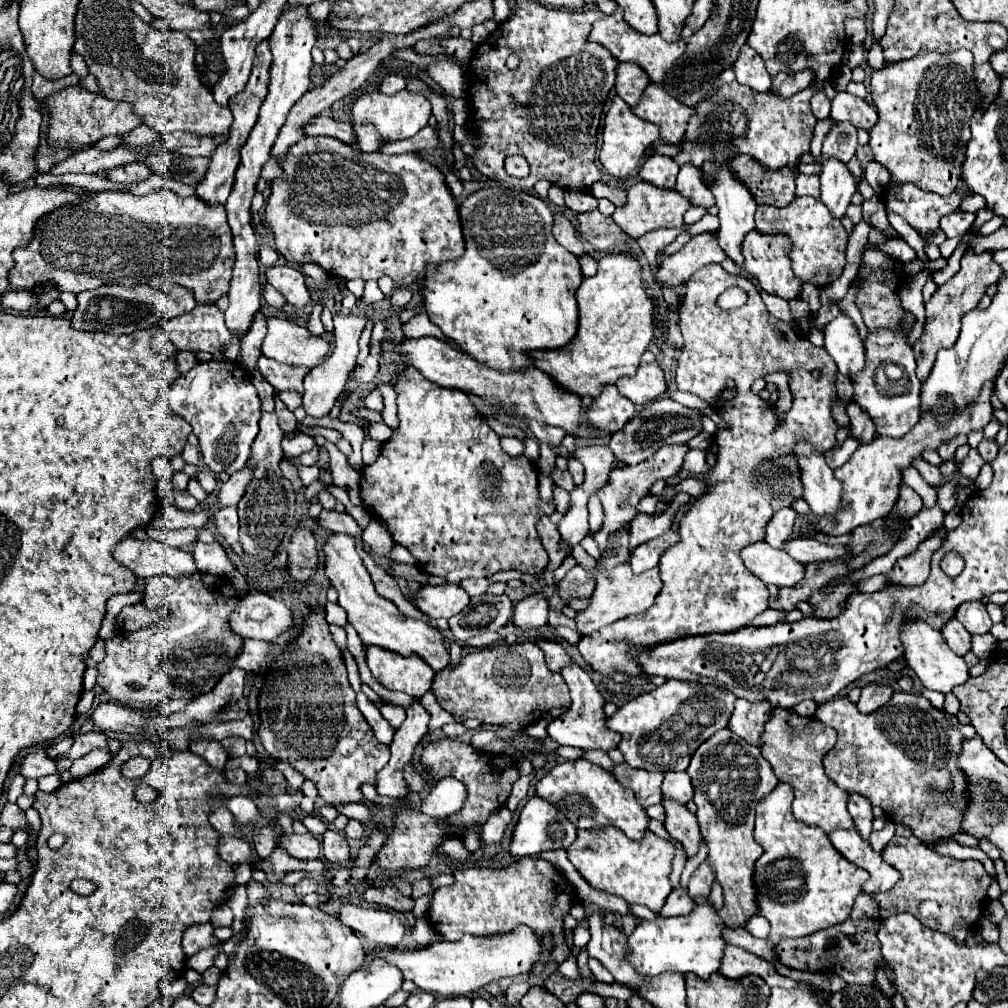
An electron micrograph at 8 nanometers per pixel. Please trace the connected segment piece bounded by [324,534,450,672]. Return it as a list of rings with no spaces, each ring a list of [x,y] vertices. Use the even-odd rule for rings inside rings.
[[[330,534],[328,542],[324,546],[324,554],[326,554],[326,576],[330,578],[332,586],[338,590],[338,604],[346,610],[348,614],[348,622],[356,628],[356,632],[360,634],[364,644],[374,644],[386,650],[394,650],[400,656],[420,656],[424,658],[424,662],[428,666],[432,666],[432,670],[442,670],[450,664],[450,654],[444,646],[444,638],[442,634],[430,626],[428,622],[422,620],[412,620],[406,618],[394,602],[382,598],[376,588],[374,582],[362,562],[362,558],[356,552],[356,542],[354,538],[350,538],[348,534]]]

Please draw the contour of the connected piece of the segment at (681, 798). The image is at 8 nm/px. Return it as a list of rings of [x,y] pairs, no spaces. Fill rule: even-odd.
[[[666,772],[664,782],[662,782],[662,794],[664,794],[664,798],[686,804],[694,796],[690,776],[686,772]]]

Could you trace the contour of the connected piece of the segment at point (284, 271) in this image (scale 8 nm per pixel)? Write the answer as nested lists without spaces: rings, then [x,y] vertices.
[[[272,266],[266,270],[266,282],[270,286],[274,286],[278,292],[282,292],[292,306],[302,308],[312,302],[306,280],[304,280],[302,272],[296,268]]]

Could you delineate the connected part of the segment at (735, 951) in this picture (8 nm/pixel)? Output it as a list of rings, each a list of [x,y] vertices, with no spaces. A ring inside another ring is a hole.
[[[726,944],[720,974],[726,978],[744,978],[744,976],[754,974],[754,976],[764,978],[770,988],[774,988],[774,986],[794,988],[796,986],[796,982],[792,978],[780,976],[770,962],[766,962],[766,960],[758,958],[756,954],[750,954],[738,946],[732,946],[732,944]]]

